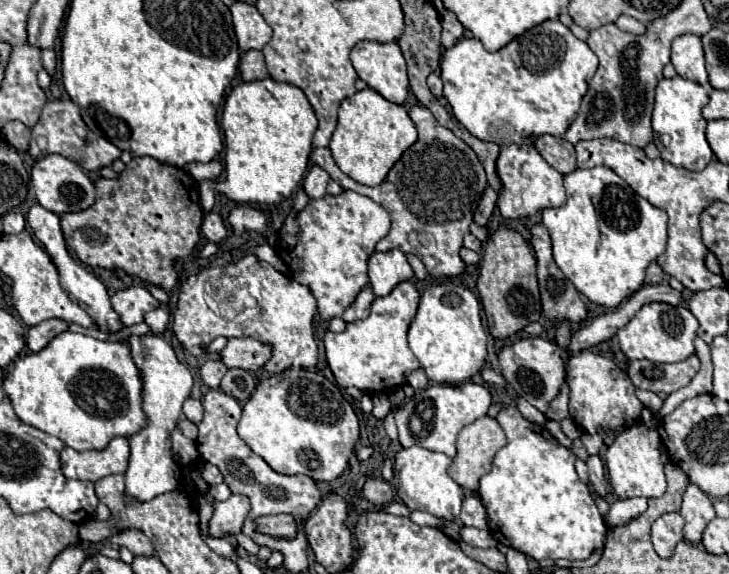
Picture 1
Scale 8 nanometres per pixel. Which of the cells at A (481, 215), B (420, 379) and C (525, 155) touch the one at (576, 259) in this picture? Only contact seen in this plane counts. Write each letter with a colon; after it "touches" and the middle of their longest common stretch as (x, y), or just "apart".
A: apart
B: apart
C: touches (565, 200)

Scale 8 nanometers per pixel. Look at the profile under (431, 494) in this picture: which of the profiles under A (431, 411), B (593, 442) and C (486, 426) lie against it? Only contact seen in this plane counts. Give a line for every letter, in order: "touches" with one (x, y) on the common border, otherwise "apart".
A: touches (428, 449)
B: apart
C: touches (452, 478)

